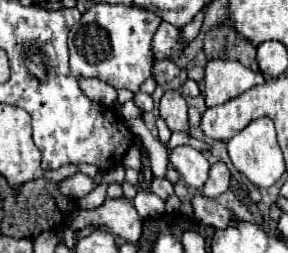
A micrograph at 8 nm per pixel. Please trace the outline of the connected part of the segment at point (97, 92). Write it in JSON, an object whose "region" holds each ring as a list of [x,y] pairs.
{"region":[[[79,79],[79,87],[91,101],[105,107],[113,105],[113,101],[117,99],[117,91],[107,83],[99,83],[99,79]]]}

